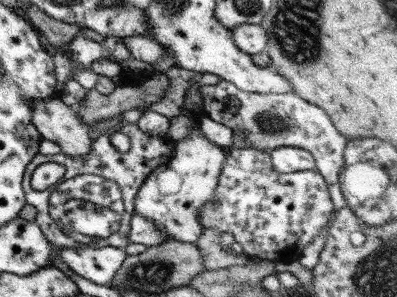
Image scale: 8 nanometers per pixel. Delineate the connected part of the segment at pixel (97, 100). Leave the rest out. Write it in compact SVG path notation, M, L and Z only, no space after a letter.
M153 72L140 86L114 88L108 96L88 89L83 98L84 104L79 106L76 113L83 124L91 126L95 120L110 119L126 110L147 107L158 102L170 86L173 86L173 82L164 73Z

